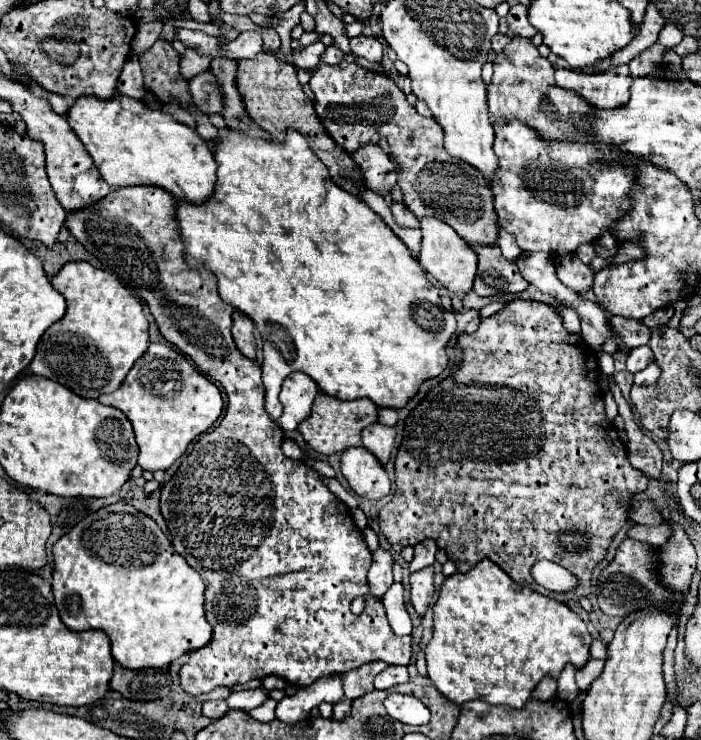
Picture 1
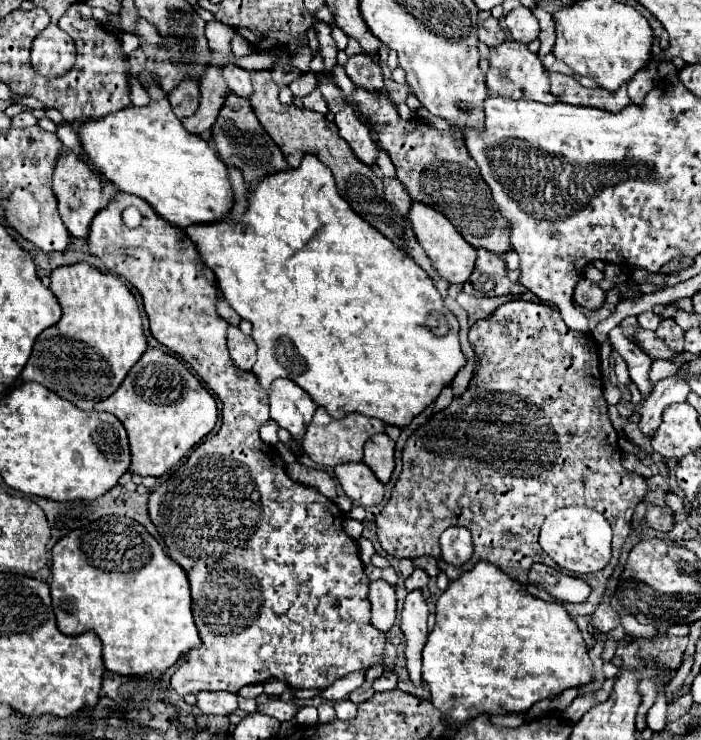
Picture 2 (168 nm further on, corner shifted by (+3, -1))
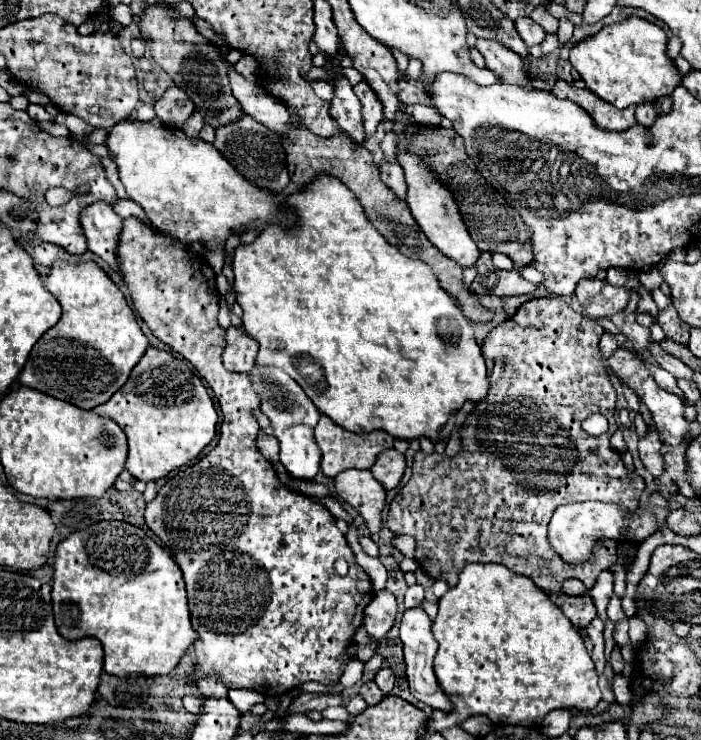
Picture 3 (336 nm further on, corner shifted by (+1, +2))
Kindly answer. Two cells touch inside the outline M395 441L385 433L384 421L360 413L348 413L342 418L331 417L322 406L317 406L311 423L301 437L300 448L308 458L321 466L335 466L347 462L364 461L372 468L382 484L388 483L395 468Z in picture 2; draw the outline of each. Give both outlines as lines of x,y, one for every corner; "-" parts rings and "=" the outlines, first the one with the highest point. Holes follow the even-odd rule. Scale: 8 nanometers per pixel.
317,406
311,423
301,437
299,447
318,467
363,461
363,448
366,441
375,436
375,433
381,432
385,432
385,424
381,419
355,412
345,414
342,418
335,418
331,417
324,407
=
385,432
375,433
370,437
363,448
363,461
372,468
374,476
382,484
388,483
395,468
395,441
390,439

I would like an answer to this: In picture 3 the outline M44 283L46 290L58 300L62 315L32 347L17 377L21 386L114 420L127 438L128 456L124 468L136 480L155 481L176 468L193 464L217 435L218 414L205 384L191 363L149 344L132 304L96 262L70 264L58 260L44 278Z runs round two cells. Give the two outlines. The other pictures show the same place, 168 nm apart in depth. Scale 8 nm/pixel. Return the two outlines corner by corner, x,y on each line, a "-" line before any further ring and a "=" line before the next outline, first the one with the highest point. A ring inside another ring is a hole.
58,260
44,278
44,283
46,290
58,300
62,315
56,325
47,330
34,344
17,380
20,381
21,386
69,402
70,405
81,410
92,411
96,406
108,402
110,397
126,384
133,366
142,359
151,346
149,339
142,332
138,315
132,304
96,262
70,264
=
150,346
142,359
133,366
126,384
121,386
108,402
96,406
91,412
114,420
122,428
128,443
125,470
128,470
136,480
150,482
164,478
176,468
193,464
202,450
212,442
217,435
216,423
218,422
214,405
205,384
191,363
185,359
180,360
172,352

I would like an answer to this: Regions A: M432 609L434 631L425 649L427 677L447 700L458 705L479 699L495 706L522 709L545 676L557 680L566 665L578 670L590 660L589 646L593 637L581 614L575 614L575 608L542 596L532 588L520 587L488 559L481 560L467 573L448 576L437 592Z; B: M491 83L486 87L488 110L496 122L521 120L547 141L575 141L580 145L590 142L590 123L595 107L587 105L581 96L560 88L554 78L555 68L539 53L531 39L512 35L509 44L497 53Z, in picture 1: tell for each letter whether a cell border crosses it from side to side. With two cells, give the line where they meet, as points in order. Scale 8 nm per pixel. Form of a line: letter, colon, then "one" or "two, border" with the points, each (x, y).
A: one
B: one

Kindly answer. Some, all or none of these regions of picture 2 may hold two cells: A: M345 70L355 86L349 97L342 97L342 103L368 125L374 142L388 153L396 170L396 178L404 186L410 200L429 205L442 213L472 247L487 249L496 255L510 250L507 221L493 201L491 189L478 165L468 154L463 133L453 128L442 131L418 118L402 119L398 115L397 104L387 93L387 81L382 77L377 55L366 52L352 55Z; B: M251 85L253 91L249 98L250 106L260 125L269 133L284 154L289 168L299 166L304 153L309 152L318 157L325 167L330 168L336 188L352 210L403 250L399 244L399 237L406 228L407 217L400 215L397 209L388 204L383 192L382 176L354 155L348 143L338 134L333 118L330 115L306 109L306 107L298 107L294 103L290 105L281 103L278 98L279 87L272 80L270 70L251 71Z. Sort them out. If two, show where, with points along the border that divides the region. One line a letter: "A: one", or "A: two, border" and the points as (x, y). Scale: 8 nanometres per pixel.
A: two, border (355, 85), (358, 84), (369, 89), (385, 89)
B: one

